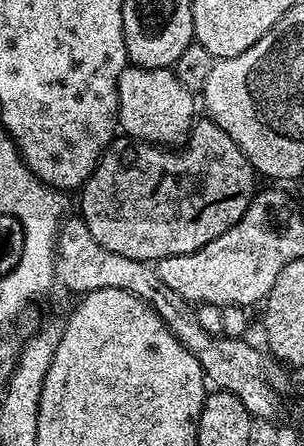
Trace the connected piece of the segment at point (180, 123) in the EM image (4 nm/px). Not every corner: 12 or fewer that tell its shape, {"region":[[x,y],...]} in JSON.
{"region":[[130,64],[119,77],[124,135],[186,142],[196,95],[174,69]]}

